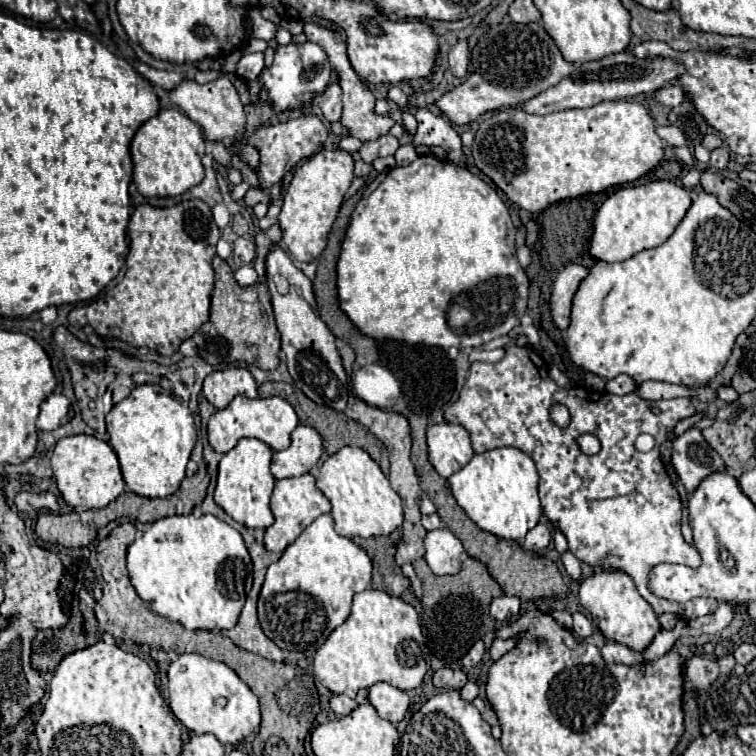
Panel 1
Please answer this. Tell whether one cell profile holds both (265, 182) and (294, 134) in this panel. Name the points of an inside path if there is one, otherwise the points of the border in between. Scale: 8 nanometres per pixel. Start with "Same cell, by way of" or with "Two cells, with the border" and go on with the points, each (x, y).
Same cell, by way of (273, 178), (280, 147), (289, 130)

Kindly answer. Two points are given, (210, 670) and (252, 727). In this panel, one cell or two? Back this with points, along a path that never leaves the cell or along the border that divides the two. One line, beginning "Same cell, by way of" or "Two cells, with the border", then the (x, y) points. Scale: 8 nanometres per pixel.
Same cell, by way of (245, 696), (245, 724)

